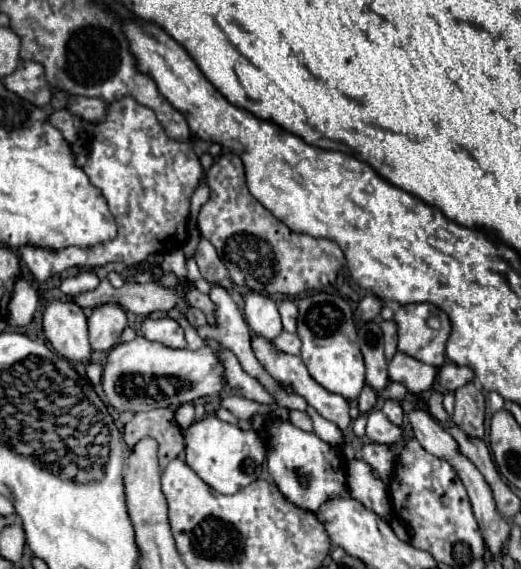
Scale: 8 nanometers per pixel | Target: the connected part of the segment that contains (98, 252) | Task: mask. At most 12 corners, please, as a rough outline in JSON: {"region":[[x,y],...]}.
{"region":[[133,98],[111,104],[83,170],[117,238],[23,246],[39,282],[75,266],[139,264],[185,244],[201,178]]}

